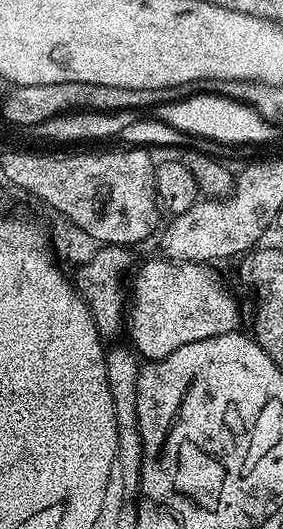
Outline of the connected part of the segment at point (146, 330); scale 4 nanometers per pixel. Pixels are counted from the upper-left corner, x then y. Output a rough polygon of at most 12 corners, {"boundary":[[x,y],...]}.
{"boundary":[[210,264],[136,268],[127,339],[142,360],[240,328]]}

